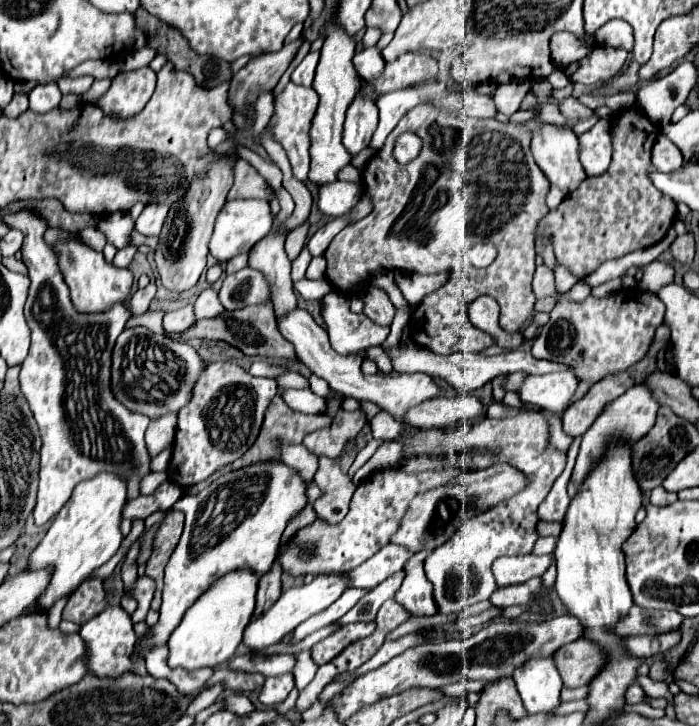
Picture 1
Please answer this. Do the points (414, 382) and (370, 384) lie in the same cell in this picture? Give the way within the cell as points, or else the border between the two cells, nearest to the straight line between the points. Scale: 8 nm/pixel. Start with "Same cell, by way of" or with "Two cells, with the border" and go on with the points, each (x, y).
Same cell, by way of (391, 388)

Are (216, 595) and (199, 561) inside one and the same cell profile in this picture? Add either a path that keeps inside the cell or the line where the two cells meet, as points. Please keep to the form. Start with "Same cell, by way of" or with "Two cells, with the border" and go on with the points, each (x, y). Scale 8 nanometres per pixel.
Two cells, with the border (167, 644), (174, 629), (182, 622), (186, 611), (218, 579), (221, 579), (228, 573), (242, 569), (250, 570), (259, 578)

